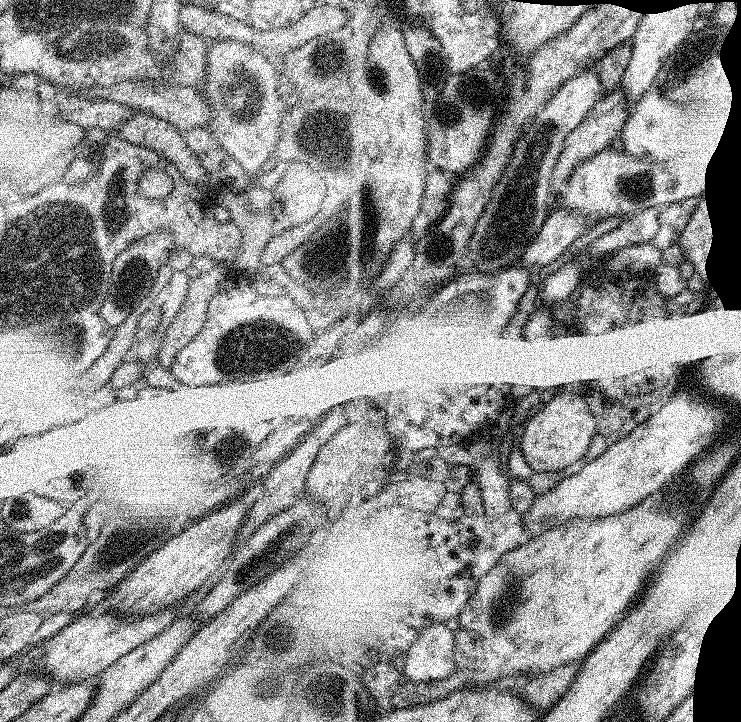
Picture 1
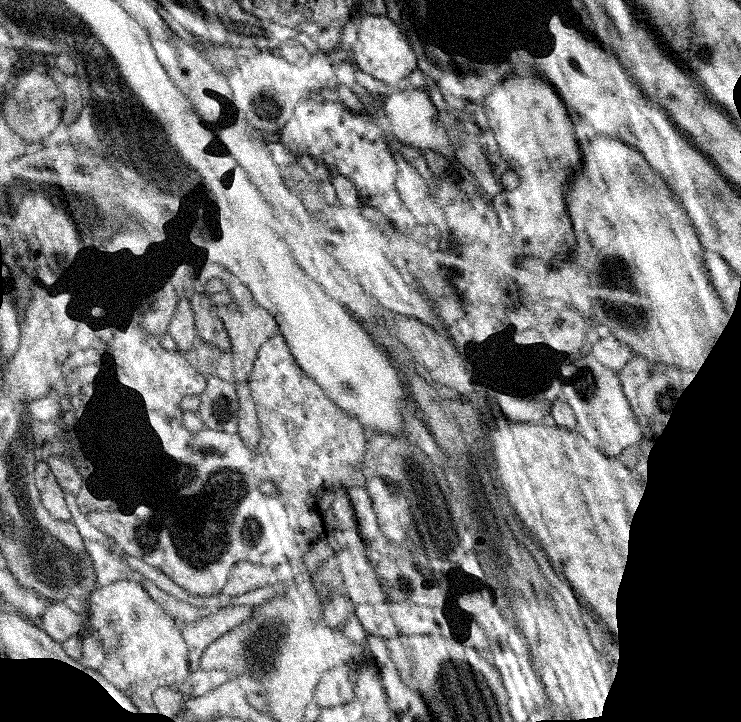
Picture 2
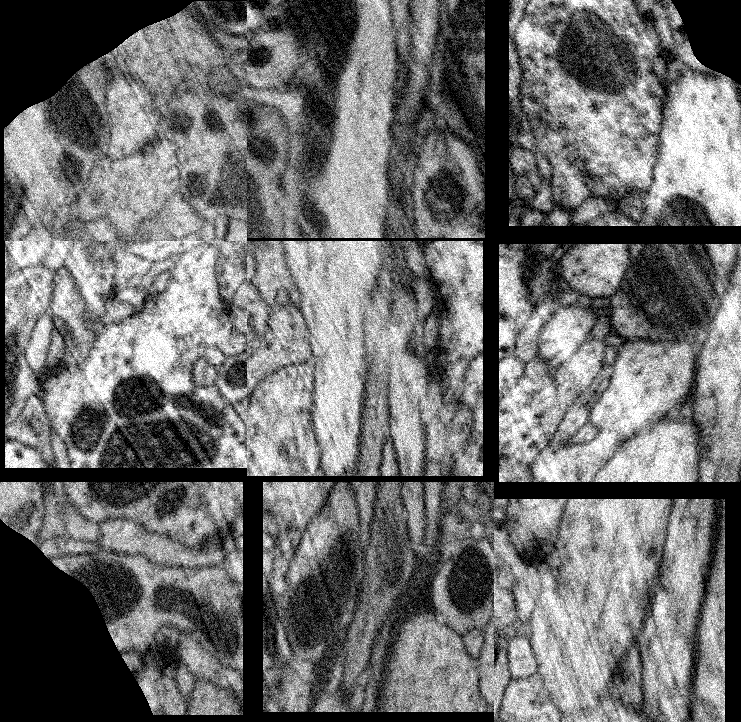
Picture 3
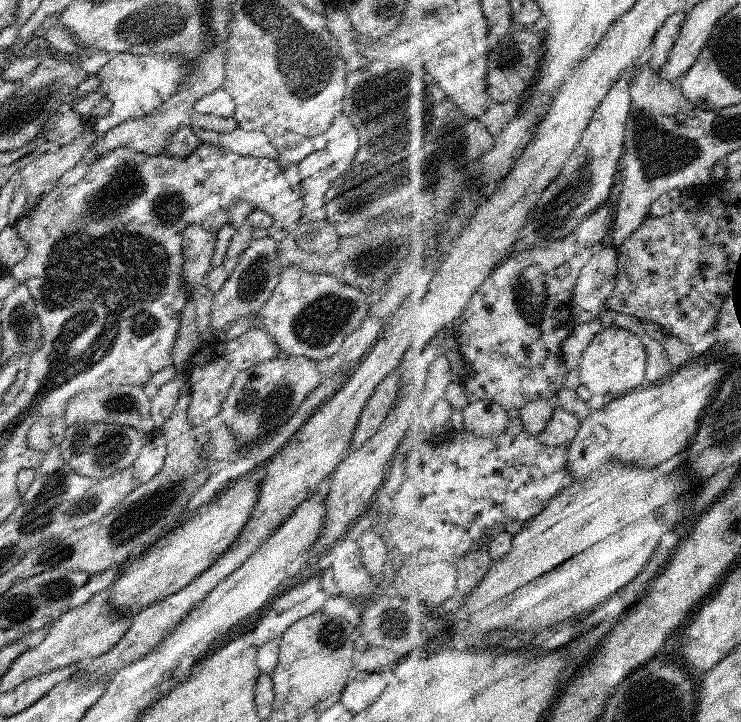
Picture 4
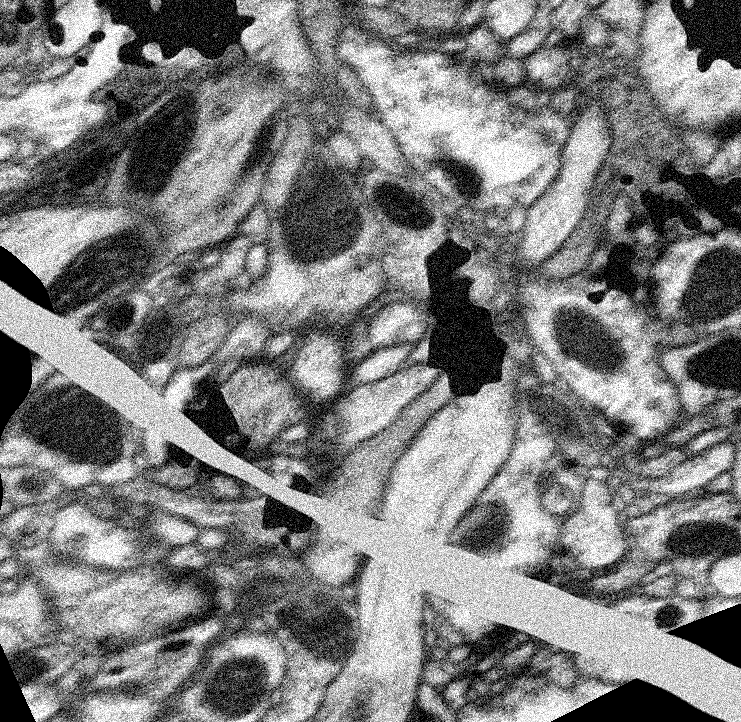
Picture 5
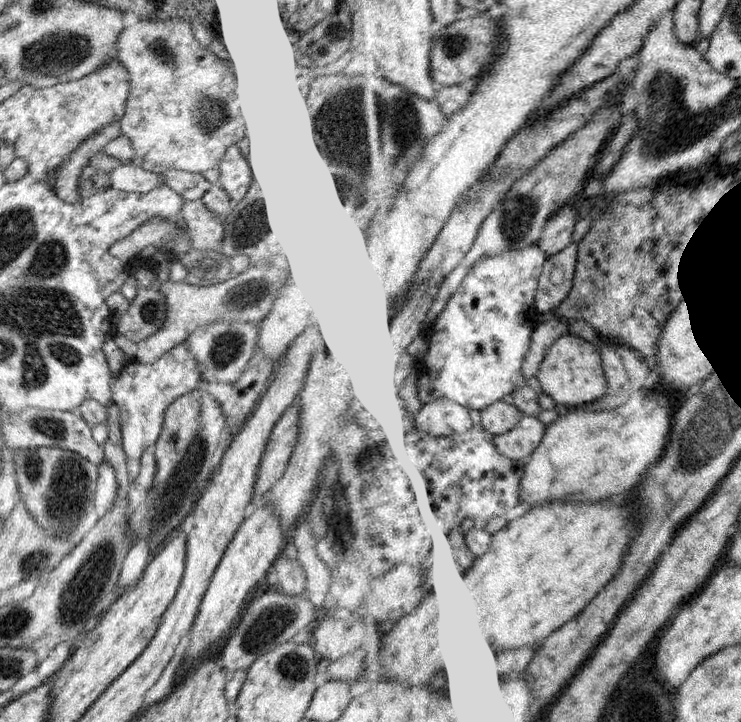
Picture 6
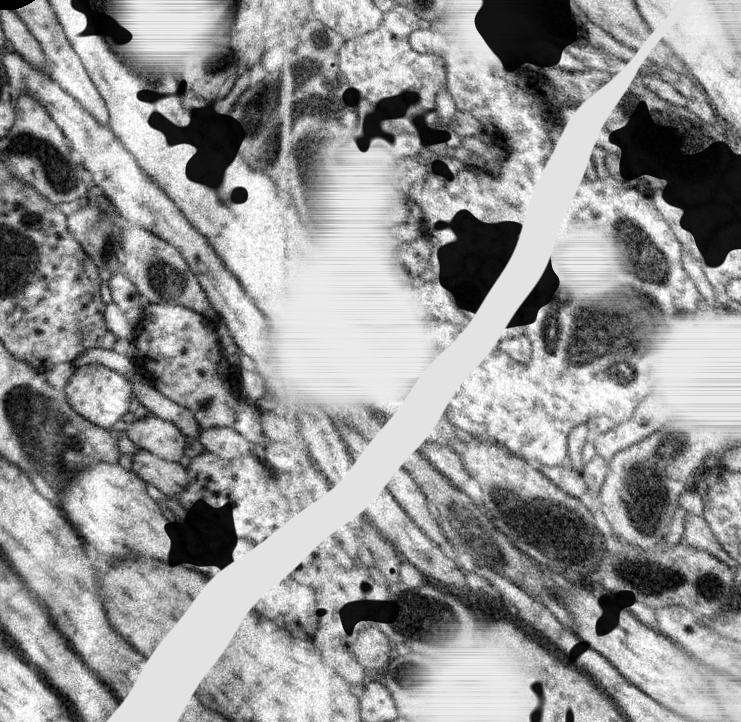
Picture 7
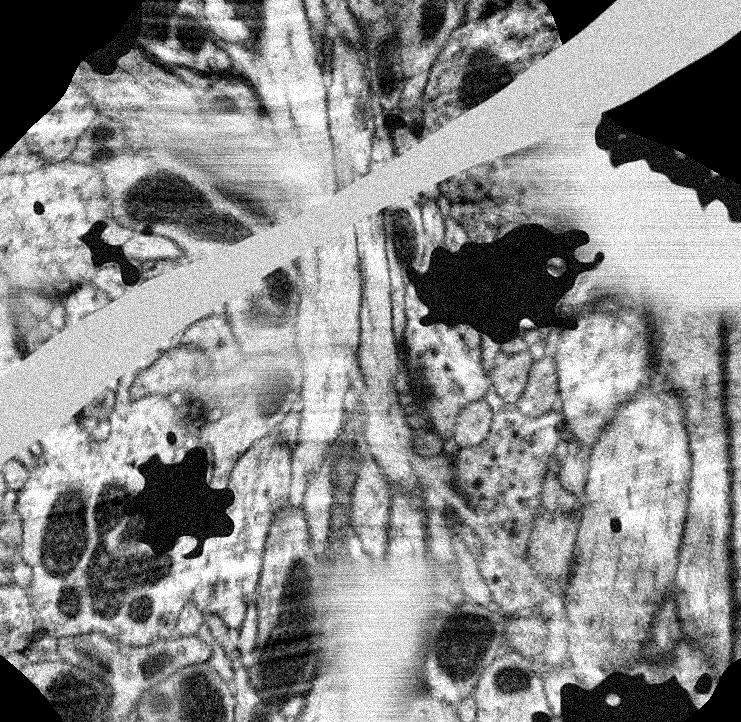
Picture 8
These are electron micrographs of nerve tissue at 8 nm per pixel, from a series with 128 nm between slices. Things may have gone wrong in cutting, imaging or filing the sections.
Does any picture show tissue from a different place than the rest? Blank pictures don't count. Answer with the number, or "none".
5

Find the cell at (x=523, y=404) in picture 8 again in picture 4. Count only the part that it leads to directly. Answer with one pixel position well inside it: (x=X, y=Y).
(x=564, y=430)

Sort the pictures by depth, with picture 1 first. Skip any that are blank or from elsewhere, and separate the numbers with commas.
1, 4, 6, 8, 7, 3, 2

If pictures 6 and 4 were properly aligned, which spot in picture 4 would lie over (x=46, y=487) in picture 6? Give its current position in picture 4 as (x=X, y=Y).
(x=84, y=454)

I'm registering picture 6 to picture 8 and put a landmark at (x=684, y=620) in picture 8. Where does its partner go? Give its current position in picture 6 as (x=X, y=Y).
(x=510, y=691)

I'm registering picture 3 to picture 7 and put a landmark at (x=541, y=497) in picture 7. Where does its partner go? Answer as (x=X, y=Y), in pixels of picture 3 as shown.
(x=320, y=549)

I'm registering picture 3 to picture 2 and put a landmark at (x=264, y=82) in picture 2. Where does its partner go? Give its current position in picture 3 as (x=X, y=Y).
(x=456, y=182)

